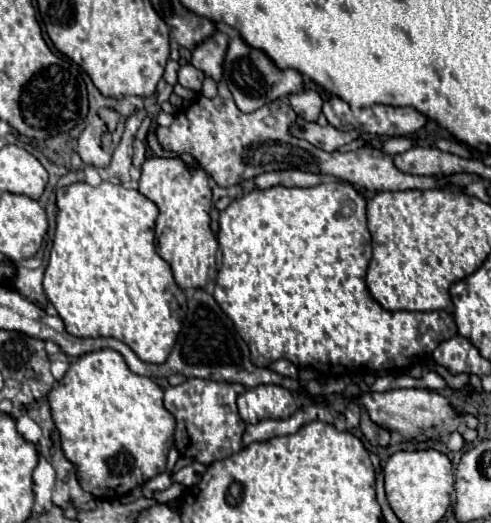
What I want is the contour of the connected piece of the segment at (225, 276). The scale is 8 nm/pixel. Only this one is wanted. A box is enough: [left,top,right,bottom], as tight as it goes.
[214,183,456,375]

